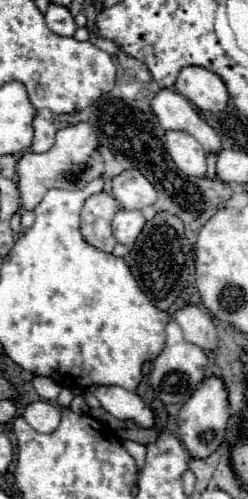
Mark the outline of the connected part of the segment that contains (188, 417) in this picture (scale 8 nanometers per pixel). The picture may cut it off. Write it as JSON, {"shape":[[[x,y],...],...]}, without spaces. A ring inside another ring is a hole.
{"shape":[[[208,376],[200,382],[200,386],[192,392],[178,414],[178,434],[182,444],[186,446],[192,458],[208,458],[224,440],[226,424],[228,424],[228,390],[222,378]]]}

